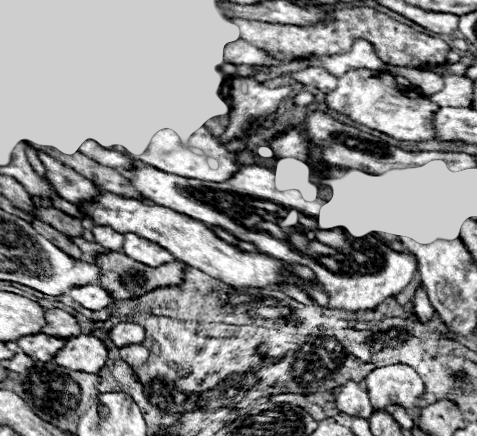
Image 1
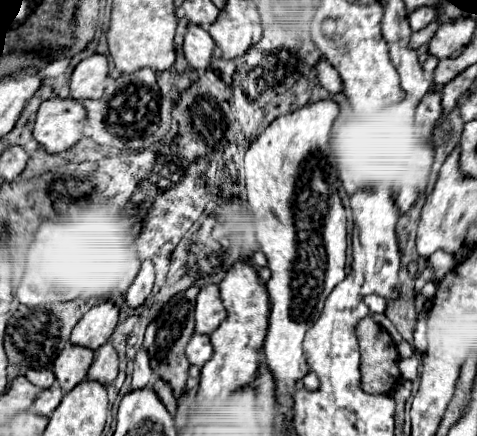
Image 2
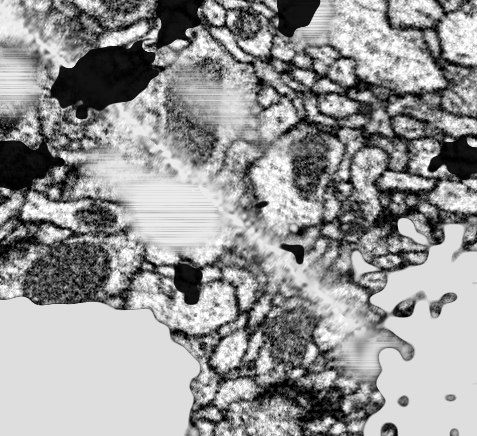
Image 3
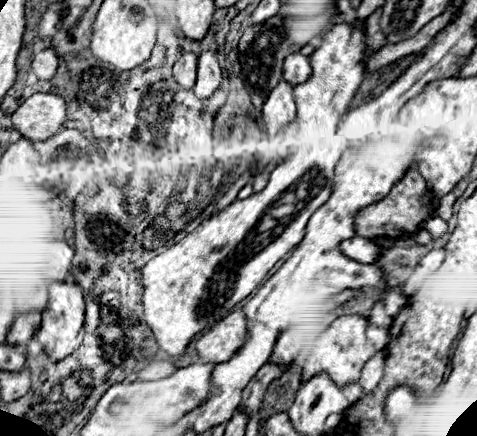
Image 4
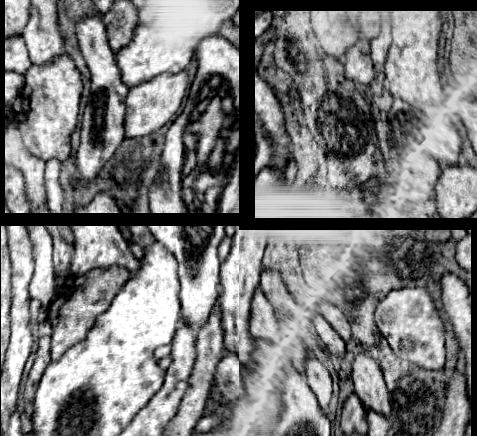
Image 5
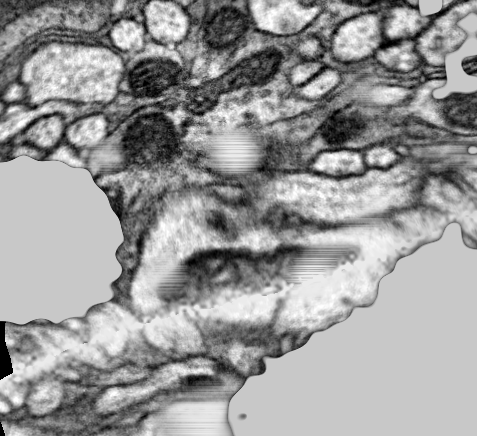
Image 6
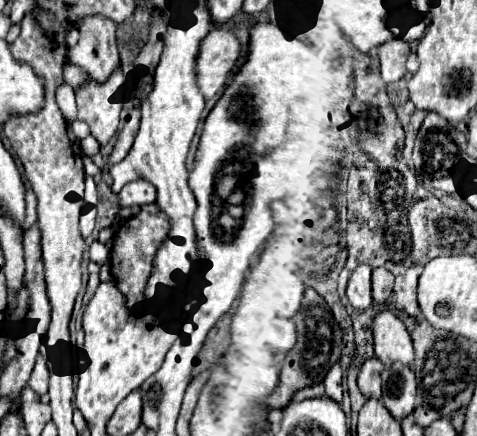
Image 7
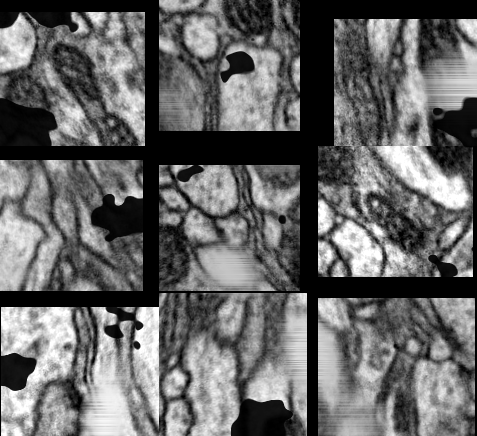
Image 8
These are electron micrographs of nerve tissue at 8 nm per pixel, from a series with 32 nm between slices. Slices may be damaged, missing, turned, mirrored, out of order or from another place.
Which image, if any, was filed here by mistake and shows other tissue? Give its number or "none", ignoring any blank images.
3

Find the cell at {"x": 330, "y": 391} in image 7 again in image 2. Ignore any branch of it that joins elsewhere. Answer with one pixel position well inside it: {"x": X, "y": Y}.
{"x": 142, "y": 369}

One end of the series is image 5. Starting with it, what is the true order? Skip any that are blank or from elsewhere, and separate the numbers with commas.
5, 1, 6, 8, 2, 4, 7

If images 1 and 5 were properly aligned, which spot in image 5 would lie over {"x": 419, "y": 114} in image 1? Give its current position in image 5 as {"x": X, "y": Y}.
{"x": 47, "y": 81}

